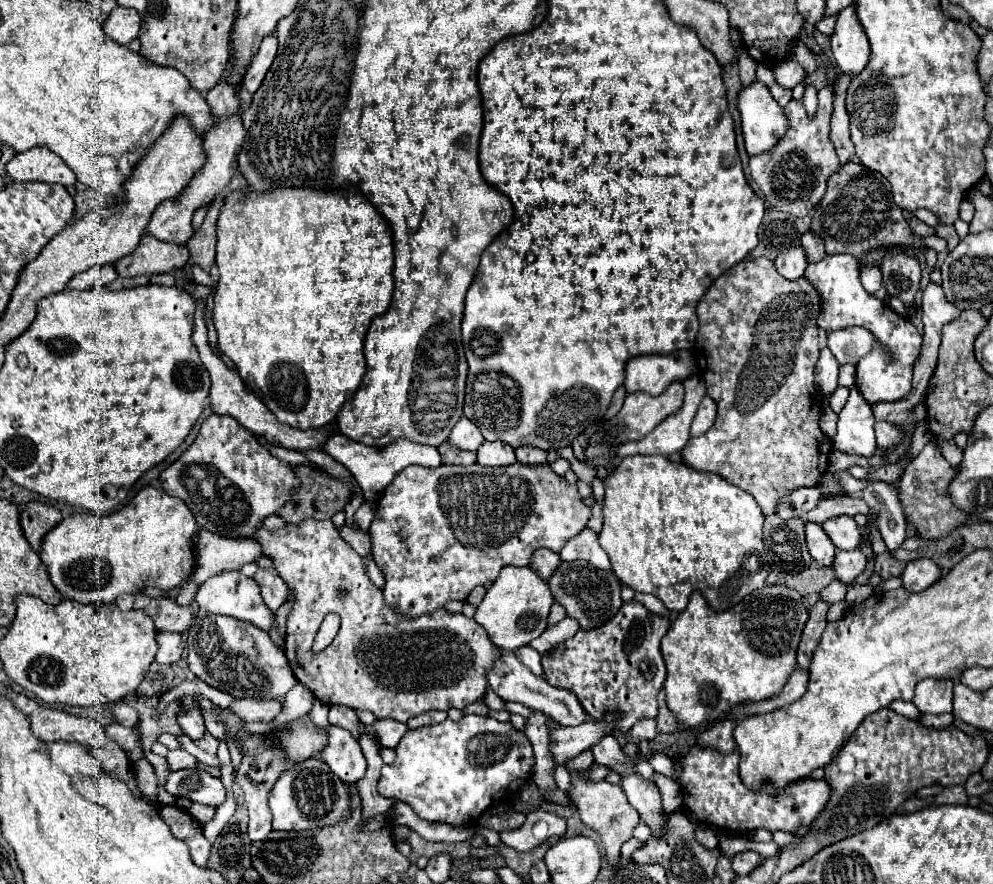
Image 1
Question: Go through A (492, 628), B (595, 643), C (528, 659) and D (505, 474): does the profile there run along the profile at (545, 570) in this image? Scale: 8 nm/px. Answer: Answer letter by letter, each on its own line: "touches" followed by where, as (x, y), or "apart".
A: touches (536, 573)
B: apart
C: apart
D: touches (541, 548)

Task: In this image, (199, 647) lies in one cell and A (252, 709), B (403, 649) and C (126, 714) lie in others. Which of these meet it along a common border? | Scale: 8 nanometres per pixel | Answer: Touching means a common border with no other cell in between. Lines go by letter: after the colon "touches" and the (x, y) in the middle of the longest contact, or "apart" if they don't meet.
A: touches (260, 699)
B: touches (291, 667)
C: apart

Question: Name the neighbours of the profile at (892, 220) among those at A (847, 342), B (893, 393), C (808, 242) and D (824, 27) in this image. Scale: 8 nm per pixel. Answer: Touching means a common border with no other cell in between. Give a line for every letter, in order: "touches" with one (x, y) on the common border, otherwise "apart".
A: apart
B: touches (842, 252)
C: touches (820, 239)
D: apart

